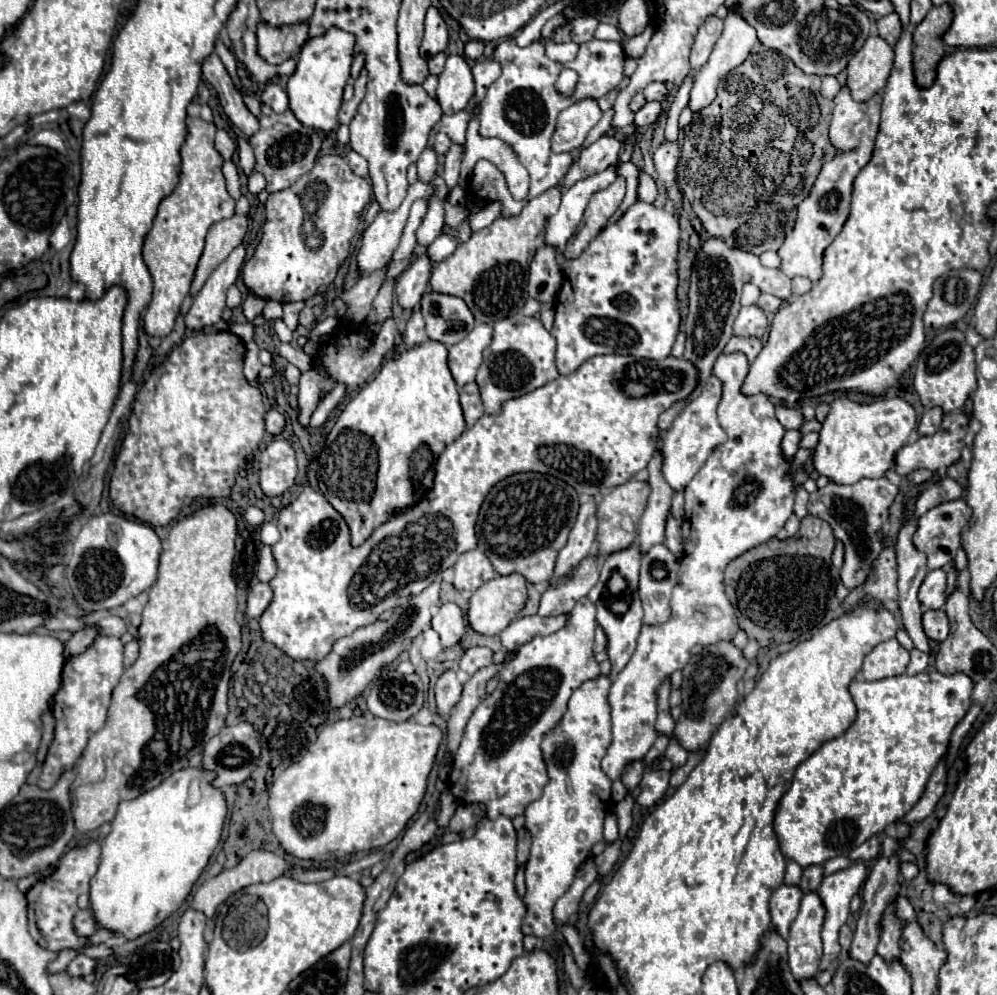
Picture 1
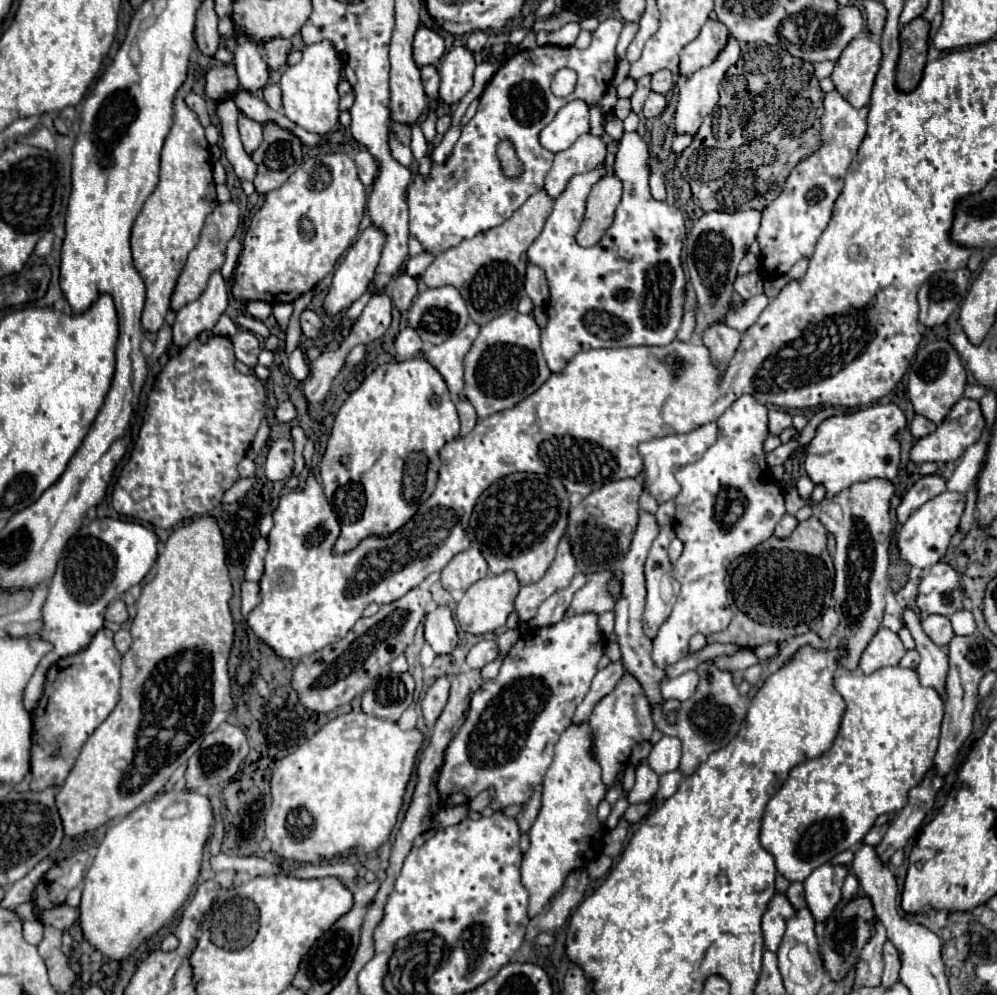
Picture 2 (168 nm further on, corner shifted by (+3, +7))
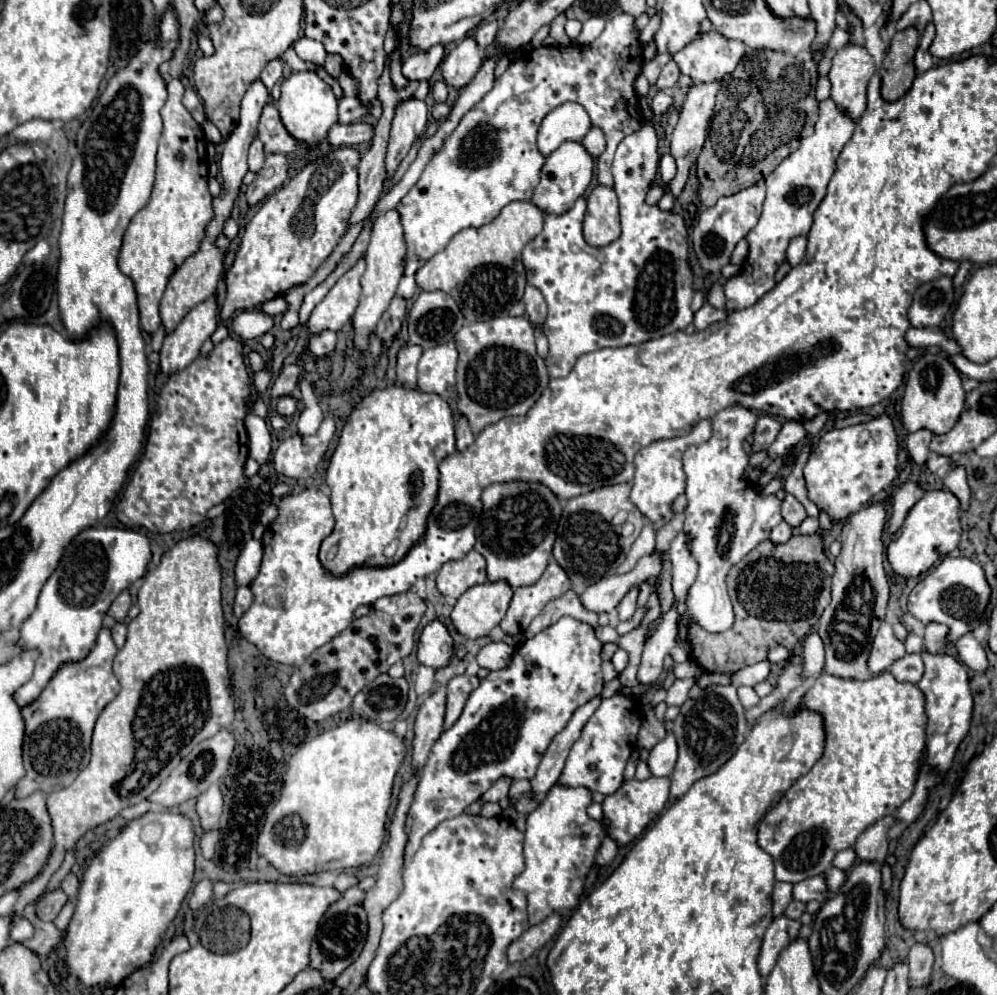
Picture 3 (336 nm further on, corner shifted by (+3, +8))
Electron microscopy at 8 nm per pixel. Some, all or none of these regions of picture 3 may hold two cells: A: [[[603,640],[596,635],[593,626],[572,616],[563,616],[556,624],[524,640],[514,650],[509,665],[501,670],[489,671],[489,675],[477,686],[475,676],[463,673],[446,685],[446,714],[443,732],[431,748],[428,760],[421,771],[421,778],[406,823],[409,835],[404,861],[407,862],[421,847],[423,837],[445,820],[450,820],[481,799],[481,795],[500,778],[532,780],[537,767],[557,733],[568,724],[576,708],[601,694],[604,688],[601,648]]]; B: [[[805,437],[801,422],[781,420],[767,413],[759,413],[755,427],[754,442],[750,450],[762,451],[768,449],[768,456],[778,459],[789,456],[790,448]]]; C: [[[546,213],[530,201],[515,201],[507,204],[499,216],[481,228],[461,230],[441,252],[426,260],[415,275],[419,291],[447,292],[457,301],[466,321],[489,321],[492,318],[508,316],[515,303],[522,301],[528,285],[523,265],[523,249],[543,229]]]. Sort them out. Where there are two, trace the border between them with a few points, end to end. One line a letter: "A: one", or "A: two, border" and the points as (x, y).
A: two, border (474, 687), (469, 692), (460, 716), (443, 731)
B: two, border (783, 420), (776, 438), (768, 448)
C: one

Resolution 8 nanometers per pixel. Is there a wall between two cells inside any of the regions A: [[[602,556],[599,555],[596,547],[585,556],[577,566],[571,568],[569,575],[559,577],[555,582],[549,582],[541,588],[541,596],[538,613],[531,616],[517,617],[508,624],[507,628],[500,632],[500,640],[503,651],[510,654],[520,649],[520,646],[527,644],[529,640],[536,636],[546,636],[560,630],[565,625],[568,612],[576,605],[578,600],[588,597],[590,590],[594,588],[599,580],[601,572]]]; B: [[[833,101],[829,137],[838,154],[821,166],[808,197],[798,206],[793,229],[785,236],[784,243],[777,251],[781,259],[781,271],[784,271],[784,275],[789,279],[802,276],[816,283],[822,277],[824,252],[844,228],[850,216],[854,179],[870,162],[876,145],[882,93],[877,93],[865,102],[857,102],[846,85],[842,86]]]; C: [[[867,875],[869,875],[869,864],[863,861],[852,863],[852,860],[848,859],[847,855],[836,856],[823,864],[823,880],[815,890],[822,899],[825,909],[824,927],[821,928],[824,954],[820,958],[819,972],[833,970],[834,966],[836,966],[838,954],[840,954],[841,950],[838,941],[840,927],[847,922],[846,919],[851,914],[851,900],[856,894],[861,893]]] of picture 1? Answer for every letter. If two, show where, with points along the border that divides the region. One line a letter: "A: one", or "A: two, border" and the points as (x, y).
A: two, border (537, 614), (543, 616), (566, 615)
B: one
C: two, border (853, 863), (838, 871), (823, 877)

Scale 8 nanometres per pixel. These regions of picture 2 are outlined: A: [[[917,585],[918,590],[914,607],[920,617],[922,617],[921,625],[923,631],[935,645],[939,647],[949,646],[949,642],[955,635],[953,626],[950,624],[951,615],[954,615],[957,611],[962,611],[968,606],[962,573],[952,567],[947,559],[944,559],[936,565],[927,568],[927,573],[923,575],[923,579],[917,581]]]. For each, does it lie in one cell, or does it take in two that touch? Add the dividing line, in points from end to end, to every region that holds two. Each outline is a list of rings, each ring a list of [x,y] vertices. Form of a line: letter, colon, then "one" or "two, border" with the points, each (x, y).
A: two, border (922, 617), (926, 614), (942, 614), (949, 618)

